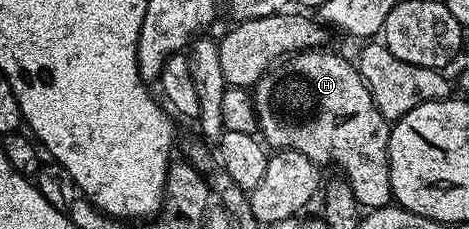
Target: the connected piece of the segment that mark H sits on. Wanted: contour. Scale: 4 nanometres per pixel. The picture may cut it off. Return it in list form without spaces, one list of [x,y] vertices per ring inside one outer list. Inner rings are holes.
[[[327,50],[295,52],[266,69],[264,75],[253,85],[254,109],[258,115],[258,132],[261,139],[271,149],[299,151],[314,165],[335,164],[341,175],[352,186],[352,194],[363,209],[384,208],[391,203],[394,191],[390,185],[390,145],[391,121],[376,110],[372,94],[358,73],[357,67],[342,56]]]

